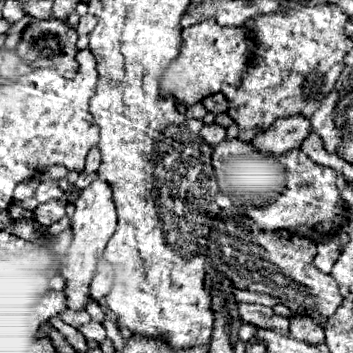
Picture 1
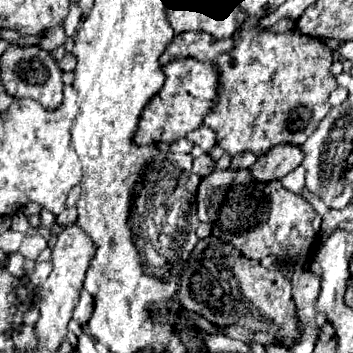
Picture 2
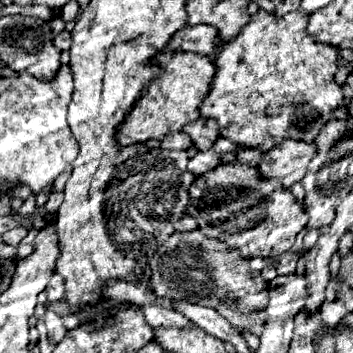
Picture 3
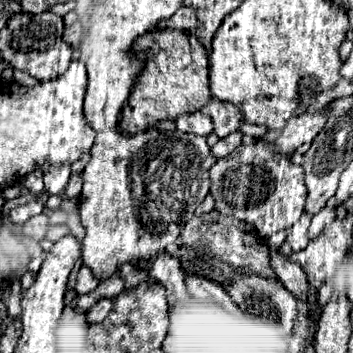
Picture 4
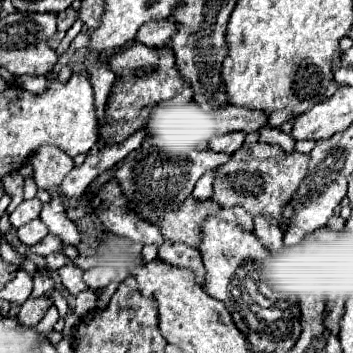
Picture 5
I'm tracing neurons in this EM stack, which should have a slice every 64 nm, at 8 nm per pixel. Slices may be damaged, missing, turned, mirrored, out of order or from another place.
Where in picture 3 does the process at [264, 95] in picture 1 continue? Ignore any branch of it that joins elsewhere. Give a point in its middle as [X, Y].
[275, 82]

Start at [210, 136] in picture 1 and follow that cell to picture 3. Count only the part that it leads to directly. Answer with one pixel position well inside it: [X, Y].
[204, 161]

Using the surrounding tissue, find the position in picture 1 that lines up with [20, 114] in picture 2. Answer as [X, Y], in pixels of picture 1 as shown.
[35, 82]

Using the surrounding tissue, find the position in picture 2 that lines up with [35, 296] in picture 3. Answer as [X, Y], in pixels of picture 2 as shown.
[66, 319]

